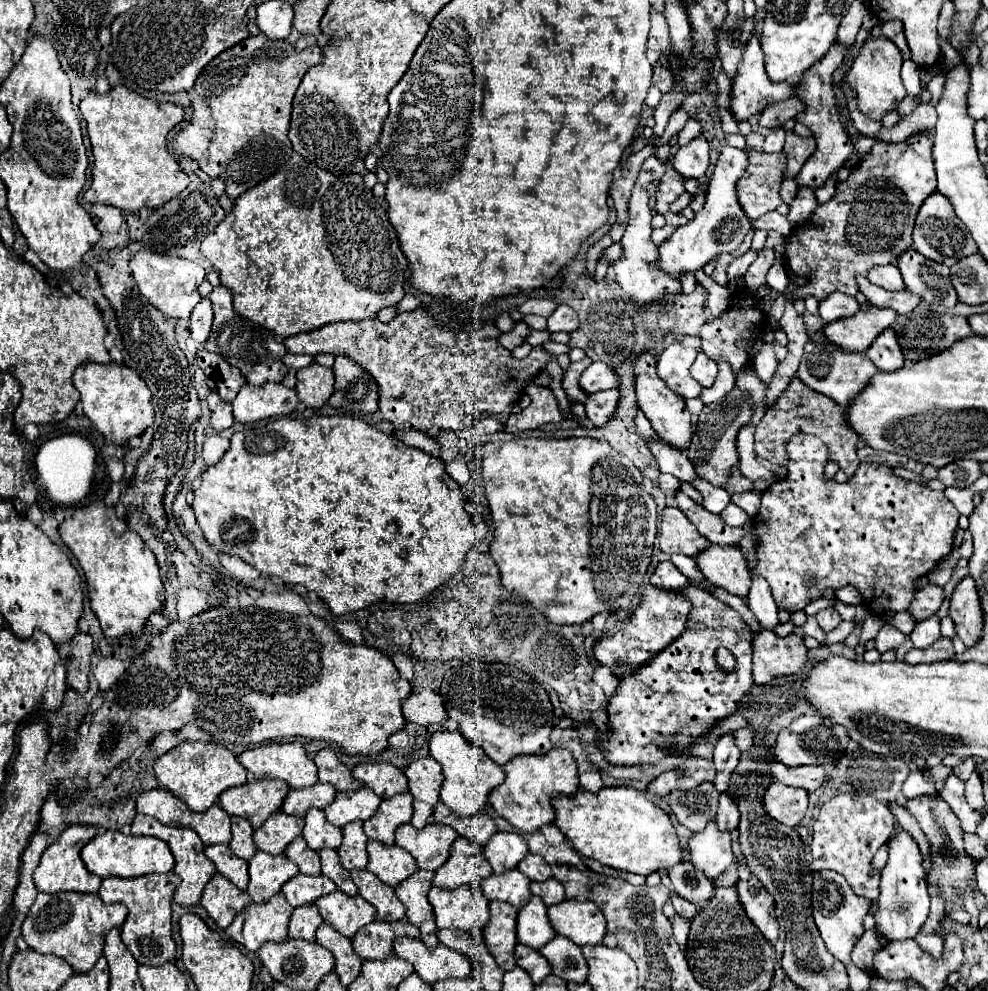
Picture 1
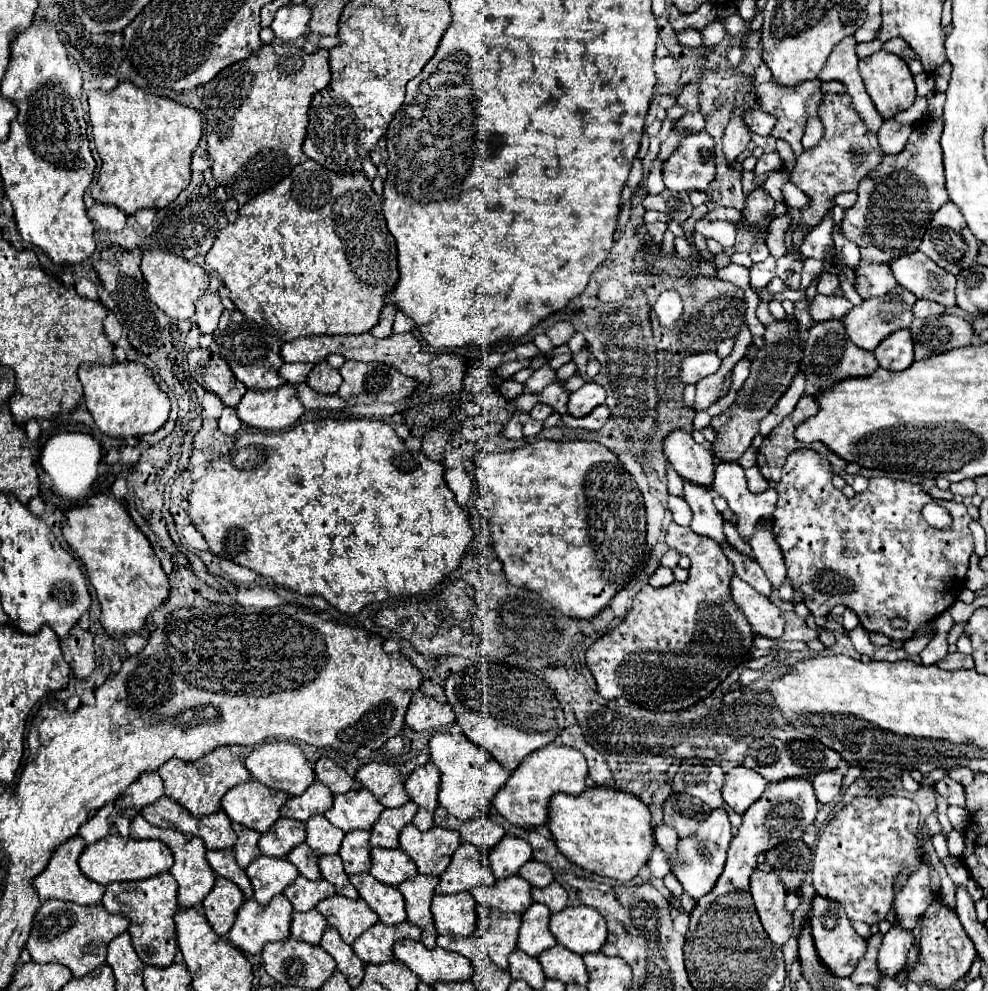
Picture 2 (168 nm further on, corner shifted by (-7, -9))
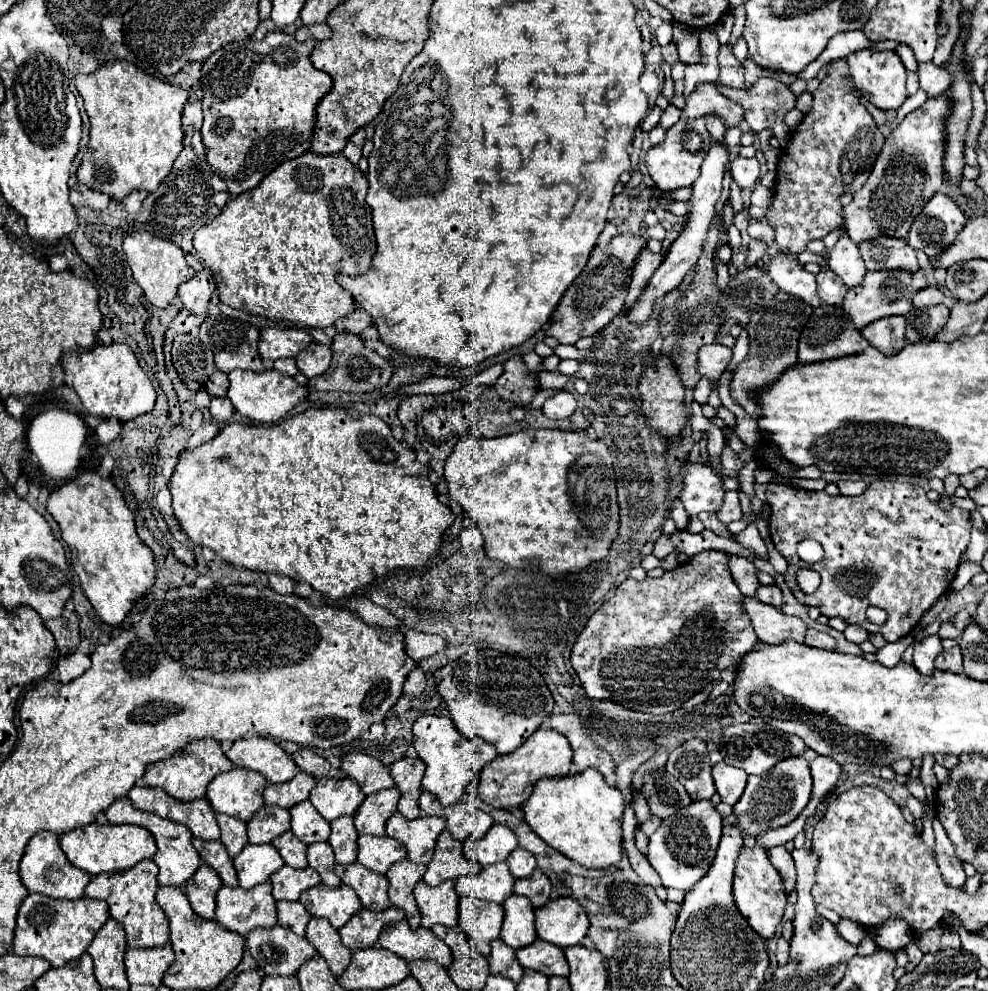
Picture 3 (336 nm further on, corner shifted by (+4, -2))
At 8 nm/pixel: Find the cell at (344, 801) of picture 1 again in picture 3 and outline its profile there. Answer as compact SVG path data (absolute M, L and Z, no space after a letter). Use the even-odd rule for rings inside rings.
M320 777L310 793L312 805L326 821L334 821L340 815L354 815L364 797L362 789L350 777Z

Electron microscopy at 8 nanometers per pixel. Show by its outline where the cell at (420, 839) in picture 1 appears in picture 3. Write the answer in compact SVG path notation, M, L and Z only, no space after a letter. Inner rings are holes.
M394 813L386 821L386 835L398 839L408 849L408 859L414 863L428 865L438 835L444 831L446 821L444 817L418 817L418 819L404 819L400 813Z

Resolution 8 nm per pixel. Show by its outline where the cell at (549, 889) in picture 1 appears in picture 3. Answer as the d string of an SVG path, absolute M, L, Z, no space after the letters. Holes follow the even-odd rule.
M536 869L530 877L516 879L514 883L514 893L528 897L534 907L542 907L550 899L550 891L552 883L540 869Z

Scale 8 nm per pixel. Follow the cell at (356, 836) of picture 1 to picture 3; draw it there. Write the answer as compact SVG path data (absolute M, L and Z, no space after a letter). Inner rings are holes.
M342 815L330 821L330 827L332 827L332 835L328 843L334 847L336 863L340 865L354 863L356 861L356 839L358 839L358 833L354 829L354 819L350 815Z

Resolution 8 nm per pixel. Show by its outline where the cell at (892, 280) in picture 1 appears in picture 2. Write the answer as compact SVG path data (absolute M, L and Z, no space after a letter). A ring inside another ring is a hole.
M861 260L855 274L857 274L855 288L863 300L883 296L897 286L897 280L895 276L891 276L891 268L887 268L887 264L875 264L875 262Z

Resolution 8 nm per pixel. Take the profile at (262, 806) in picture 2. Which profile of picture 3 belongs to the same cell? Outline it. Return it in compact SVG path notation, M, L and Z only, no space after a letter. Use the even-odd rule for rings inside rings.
M234 767L214 777L214 781L208 785L206 799L216 813L248 821L264 805L264 787L266 779L260 773Z

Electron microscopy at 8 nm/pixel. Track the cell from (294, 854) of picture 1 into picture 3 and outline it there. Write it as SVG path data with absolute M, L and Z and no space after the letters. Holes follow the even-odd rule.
M286 831L280 837L276 837L272 841L272 845L280 851L286 865L296 867L296 869L304 869L308 865L306 863L306 845L302 841L298 841L292 831Z

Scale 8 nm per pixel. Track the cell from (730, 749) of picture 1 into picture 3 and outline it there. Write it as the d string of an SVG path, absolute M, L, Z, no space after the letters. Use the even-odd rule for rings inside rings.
M694 801L680 813L666 817L648 839L648 863L656 869L666 889L688 891L710 869L722 837L722 817L710 801Z

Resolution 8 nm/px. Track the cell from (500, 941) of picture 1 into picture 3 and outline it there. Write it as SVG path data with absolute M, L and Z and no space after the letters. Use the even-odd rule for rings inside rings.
M460 897L458 925L466 933L468 941L486 957L490 943L500 937L504 921L504 909L500 903L488 903L474 897Z

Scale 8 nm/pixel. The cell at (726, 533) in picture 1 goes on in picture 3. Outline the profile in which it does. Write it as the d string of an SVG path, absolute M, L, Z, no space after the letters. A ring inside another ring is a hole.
M762 585L762 587L758 589L758 599L760 599L762 603L772 605L772 607L778 607L778 609L784 605L784 597L782 597L782 591L780 591L778 585L770 585L770 587Z

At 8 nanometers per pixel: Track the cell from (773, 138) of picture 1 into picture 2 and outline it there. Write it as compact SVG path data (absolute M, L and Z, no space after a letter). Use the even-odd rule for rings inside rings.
M769 152L769 154L763 154L759 160L757 160L757 166L755 166L755 174L769 174L769 172L775 172L783 166L783 160L779 156L779 152Z

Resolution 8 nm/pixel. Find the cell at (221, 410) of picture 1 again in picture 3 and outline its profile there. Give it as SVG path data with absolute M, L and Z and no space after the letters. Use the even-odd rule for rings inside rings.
M214 397L210 405L210 413L218 423L224 423L234 415L234 407L228 397Z

